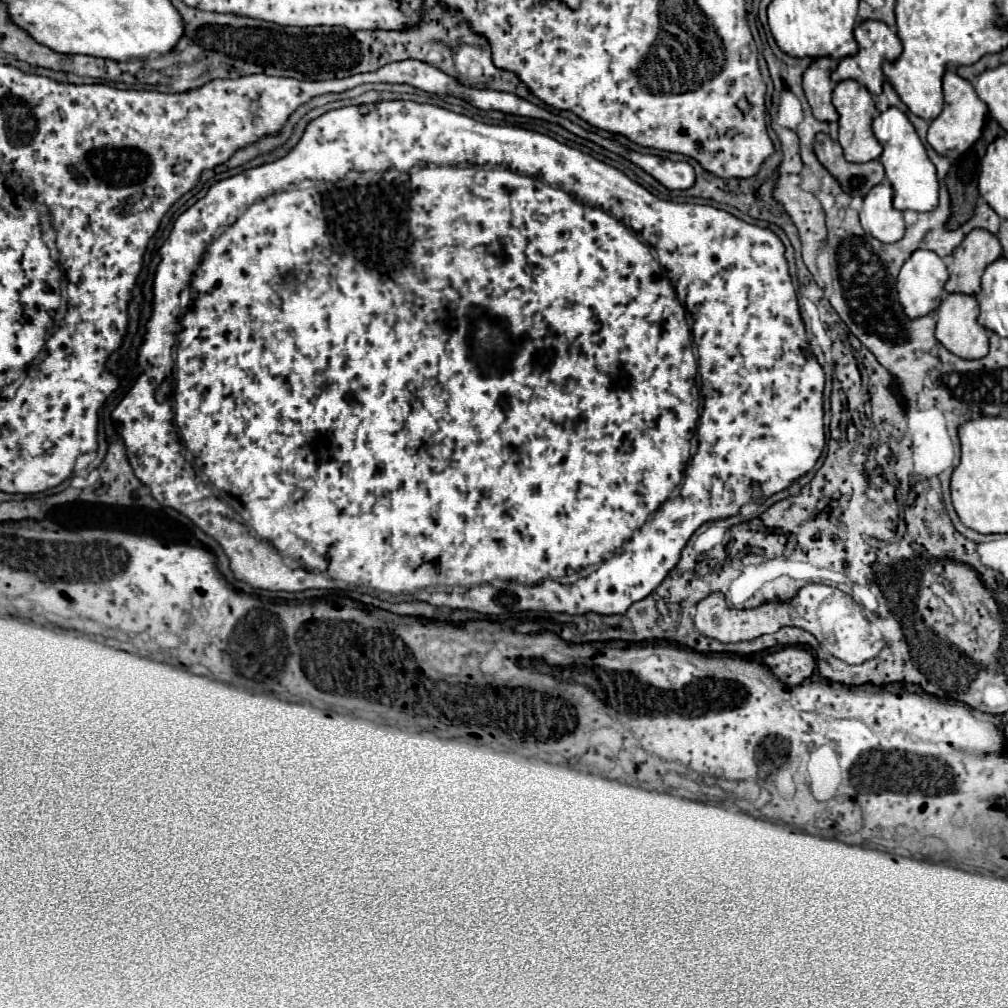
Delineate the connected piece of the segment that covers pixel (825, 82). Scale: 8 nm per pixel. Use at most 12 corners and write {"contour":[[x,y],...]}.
{"contour":[[816,59],[804,71],[804,93],[818,121],[836,121],[836,61]]}

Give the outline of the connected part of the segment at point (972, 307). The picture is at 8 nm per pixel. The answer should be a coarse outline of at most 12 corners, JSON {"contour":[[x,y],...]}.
{"contour":[[974,295],[942,299],[936,339],[962,359],[988,353]]}

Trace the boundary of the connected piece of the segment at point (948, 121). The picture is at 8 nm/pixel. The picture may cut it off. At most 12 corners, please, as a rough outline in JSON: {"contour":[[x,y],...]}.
{"contour":[[954,69],[928,129],[938,155],[958,159],[980,139],[988,107]]}

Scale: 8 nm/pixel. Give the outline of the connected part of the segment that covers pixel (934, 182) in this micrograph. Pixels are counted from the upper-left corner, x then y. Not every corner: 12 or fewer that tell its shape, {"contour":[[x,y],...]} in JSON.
{"contour":[[896,107],[880,113],[874,137],[894,189],[894,207],[938,205],[936,167]]}

